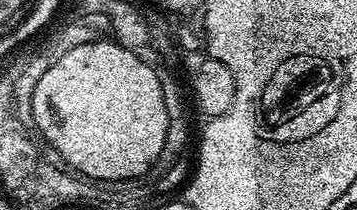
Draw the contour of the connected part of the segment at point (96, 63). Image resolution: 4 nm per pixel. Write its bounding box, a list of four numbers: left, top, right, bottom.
[31,41,171,181]

